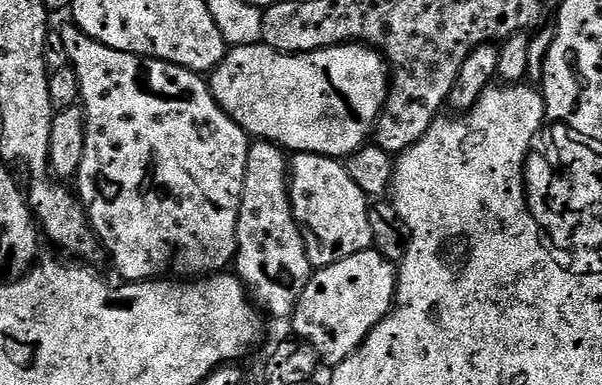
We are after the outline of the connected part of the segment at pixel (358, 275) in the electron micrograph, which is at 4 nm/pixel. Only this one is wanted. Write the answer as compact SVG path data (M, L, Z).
M372 249L355 253L335 265L314 270L291 316L292 334L315 349L322 364L342 363L393 310L398 268Z

